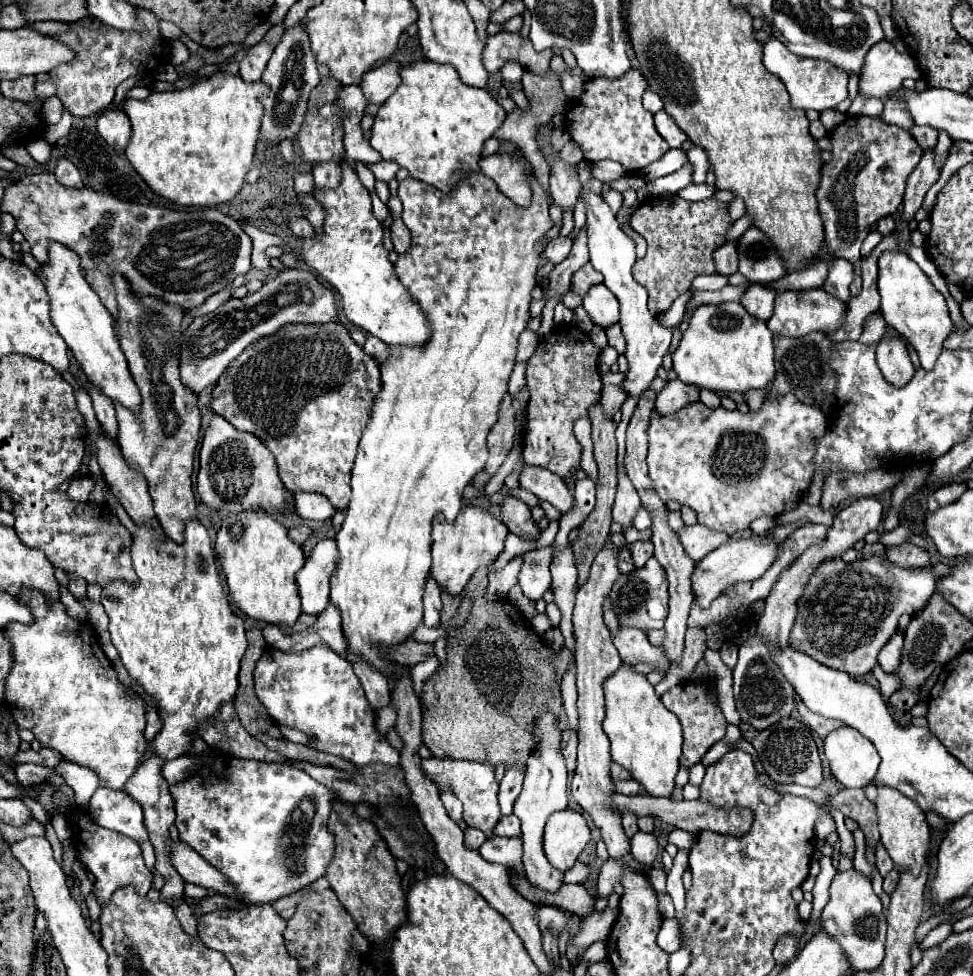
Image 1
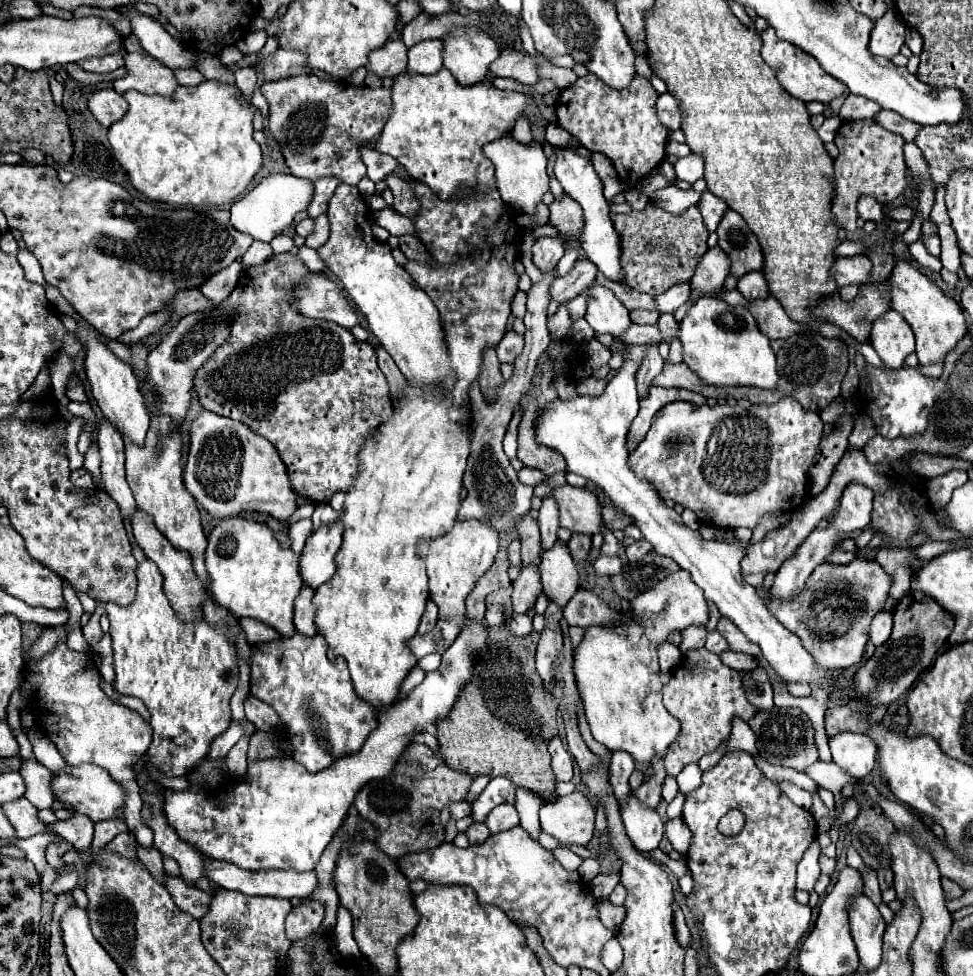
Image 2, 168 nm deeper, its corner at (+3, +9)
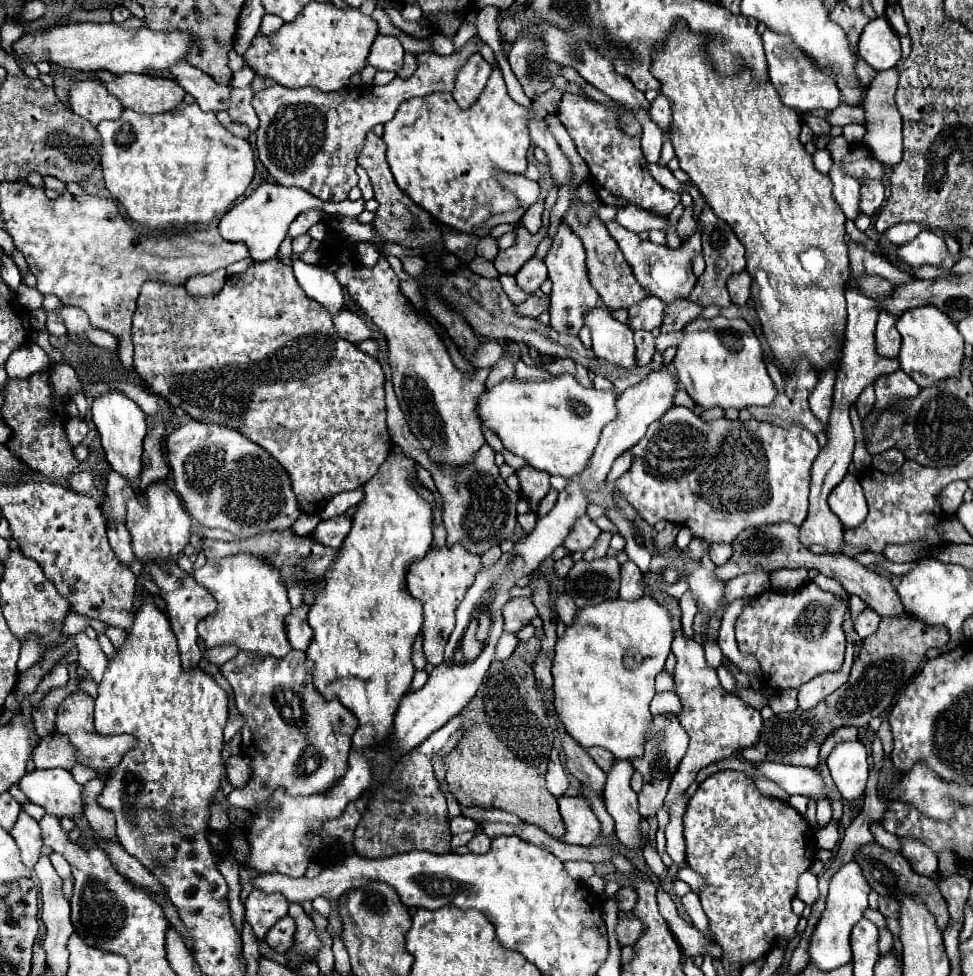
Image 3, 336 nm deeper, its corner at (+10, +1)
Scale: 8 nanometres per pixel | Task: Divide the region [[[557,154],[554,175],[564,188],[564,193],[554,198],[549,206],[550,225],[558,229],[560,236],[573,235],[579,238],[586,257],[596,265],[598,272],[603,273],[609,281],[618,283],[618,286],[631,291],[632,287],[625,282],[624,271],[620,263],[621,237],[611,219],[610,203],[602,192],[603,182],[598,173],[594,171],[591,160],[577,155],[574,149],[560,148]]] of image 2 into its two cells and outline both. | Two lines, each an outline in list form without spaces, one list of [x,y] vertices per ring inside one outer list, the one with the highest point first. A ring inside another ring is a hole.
[[[570,147],[560,148],[557,153],[556,165],[554,165],[554,175],[564,192],[577,201],[583,211],[583,227],[579,235],[581,248],[584,249],[586,257],[596,265],[598,272],[603,273],[609,281],[618,283],[625,290],[632,290],[625,282],[624,271],[620,263],[622,255],[622,242],[618,231],[614,227],[611,219],[610,203],[603,195],[603,182],[598,173],[594,171],[591,160],[585,159],[574,152]]]
[[[564,192],[552,200],[549,212],[549,223],[558,229],[560,236],[573,235],[579,238],[583,227],[583,211],[577,201]]]

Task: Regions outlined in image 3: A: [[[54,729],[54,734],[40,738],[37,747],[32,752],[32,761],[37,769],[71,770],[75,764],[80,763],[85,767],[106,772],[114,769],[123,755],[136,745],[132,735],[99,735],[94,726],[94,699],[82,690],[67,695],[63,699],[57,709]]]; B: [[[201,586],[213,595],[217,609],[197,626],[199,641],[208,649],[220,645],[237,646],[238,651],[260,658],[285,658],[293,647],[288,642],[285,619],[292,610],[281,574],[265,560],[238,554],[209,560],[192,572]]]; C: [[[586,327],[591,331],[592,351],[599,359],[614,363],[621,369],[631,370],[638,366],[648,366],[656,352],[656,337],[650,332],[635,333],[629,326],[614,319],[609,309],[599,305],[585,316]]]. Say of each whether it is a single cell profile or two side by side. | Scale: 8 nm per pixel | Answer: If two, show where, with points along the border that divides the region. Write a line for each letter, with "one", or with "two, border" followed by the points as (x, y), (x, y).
A: two, border (54, 733), (59, 732), (68, 738), (75, 750), (75, 758), (78, 762)
B: one
C: two, border (635, 333), (633, 335), (633, 342), (637, 366)

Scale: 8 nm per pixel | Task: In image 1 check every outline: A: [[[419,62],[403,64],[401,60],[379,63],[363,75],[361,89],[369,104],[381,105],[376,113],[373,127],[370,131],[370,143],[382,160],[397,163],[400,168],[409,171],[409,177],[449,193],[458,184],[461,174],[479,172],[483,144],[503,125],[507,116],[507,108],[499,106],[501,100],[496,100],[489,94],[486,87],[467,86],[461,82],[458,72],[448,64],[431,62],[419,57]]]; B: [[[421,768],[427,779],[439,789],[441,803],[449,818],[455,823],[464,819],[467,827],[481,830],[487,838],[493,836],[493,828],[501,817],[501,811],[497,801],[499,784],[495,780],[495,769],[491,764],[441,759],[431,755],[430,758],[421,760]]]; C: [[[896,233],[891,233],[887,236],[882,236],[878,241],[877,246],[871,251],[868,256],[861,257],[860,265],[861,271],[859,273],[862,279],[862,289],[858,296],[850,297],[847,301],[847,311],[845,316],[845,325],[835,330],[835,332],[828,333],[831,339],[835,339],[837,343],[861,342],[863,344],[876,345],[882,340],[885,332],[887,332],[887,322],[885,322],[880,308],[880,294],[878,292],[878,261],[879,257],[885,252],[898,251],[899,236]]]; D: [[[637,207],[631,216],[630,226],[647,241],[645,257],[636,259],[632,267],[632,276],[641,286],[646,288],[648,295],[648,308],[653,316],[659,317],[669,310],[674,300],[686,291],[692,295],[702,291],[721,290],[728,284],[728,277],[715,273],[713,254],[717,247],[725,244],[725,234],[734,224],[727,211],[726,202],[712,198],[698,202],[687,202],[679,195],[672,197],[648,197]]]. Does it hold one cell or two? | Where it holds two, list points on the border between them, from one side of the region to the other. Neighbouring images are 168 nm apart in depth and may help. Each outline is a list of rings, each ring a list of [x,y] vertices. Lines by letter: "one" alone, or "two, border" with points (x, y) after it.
A: two, border (403, 64), (399, 71), (400, 83), (381, 105)
B: two, border (440, 791), (450, 791), (461, 802), (462, 818)
C: two, border (878, 310), (874, 311), (864, 321), (858, 340)
D: two, border (714, 273), (697, 275), (691, 281), (687, 288), (688, 290)

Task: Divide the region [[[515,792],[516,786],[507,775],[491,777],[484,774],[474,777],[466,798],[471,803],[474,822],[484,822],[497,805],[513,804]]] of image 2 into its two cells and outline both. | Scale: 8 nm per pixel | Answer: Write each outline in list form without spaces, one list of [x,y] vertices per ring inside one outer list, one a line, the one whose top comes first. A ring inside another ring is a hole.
[[[487,774],[474,777],[470,791],[468,791],[468,797],[466,798],[467,802],[474,803],[480,796],[480,793],[486,789],[485,787],[488,786],[487,784],[490,782],[490,779],[492,779],[492,777]]]
[[[507,775],[492,777],[478,799],[471,803],[474,822],[484,822],[488,813],[497,805],[513,804],[516,786]]]

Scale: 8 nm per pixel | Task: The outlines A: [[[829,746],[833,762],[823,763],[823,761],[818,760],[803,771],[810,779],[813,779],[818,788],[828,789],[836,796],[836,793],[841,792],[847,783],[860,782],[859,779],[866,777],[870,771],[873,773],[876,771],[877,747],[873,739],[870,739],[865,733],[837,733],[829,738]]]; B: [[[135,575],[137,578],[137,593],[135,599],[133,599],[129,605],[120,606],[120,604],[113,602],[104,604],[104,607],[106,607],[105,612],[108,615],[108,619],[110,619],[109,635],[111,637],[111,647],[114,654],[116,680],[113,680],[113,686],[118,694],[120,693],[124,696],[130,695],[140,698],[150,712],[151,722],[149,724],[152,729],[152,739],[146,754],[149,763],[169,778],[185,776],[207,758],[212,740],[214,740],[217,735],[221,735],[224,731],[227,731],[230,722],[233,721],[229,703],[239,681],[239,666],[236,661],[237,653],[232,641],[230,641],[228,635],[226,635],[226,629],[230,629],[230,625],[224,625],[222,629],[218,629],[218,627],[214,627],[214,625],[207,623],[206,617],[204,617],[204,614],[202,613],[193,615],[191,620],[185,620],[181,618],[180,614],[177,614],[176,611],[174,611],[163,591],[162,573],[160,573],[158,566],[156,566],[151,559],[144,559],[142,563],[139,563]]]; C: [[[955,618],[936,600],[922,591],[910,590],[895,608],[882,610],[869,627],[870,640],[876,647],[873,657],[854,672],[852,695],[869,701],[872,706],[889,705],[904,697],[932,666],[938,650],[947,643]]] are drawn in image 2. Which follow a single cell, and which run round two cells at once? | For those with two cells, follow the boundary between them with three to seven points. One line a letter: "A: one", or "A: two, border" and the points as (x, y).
A: two, border (833, 762), (844, 770), (854, 780)
B: one
C: two, border (892, 611), (891, 633), (882, 644), (876, 647)

